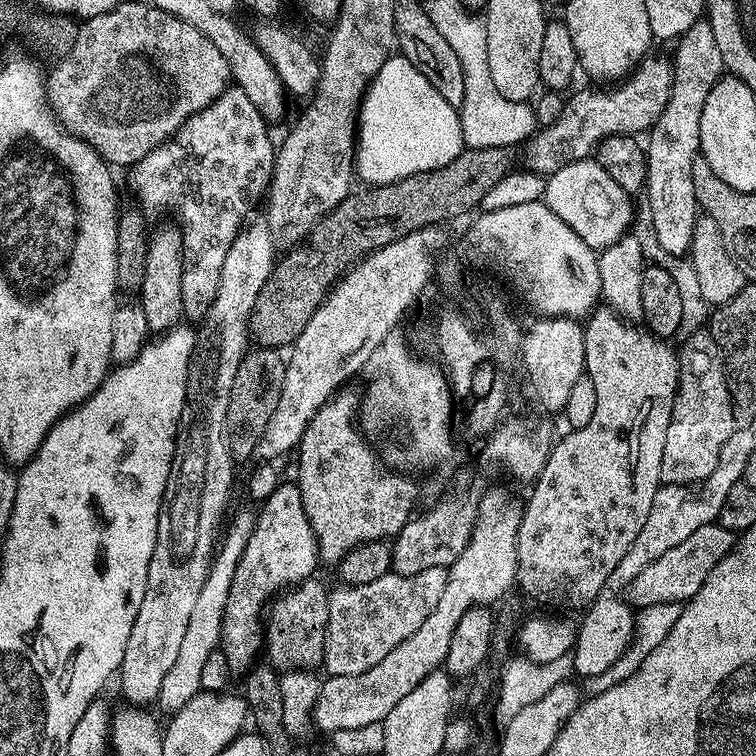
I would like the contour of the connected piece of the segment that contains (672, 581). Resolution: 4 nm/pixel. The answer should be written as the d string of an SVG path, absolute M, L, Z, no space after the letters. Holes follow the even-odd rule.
M713 522L694 530L686 542L678 542L666 554L650 562L634 578L626 589L626 600L633 609L639 610L654 603L678 603L691 600L694 594L706 582L716 563L732 551L734 533L726 530L719 522ZM628 595L628 596L627 596Z

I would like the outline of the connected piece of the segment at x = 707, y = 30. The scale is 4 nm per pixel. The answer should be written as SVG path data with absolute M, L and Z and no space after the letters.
M701 18L690 26L679 39L675 41L676 58L672 63L672 89L669 100L661 116L647 133L646 155L648 157L648 178L646 181L646 199L650 202L650 218L654 222L654 232L661 249L670 252L674 258L687 253L692 246L692 231L696 225L698 205L694 194L694 177L692 166L694 158L700 155L700 127L702 126L702 110L710 90L725 75L726 69L722 62L722 50L718 50L718 42L714 40L714 30L708 25L707 19Z

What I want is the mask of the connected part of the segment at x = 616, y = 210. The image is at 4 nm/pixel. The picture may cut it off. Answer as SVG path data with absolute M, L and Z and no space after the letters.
M594 158L573 161L547 177L542 200L554 210L554 214L558 214L558 218L562 218L562 222L566 222L566 226L570 226L570 230L578 234L578 238L582 238L582 242L586 242L586 246L594 250L609 248L621 240L634 224L634 204L628 201L631 200L629 193L624 192L622 186L618 186L618 182L614 182L614 178L610 178L610 174L606 174L604 167Z

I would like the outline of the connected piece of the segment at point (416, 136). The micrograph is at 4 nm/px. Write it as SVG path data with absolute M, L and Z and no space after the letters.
M392 54L360 103L355 171L369 185L395 184L410 175L444 167L466 148L460 113L422 78L406 57Z

